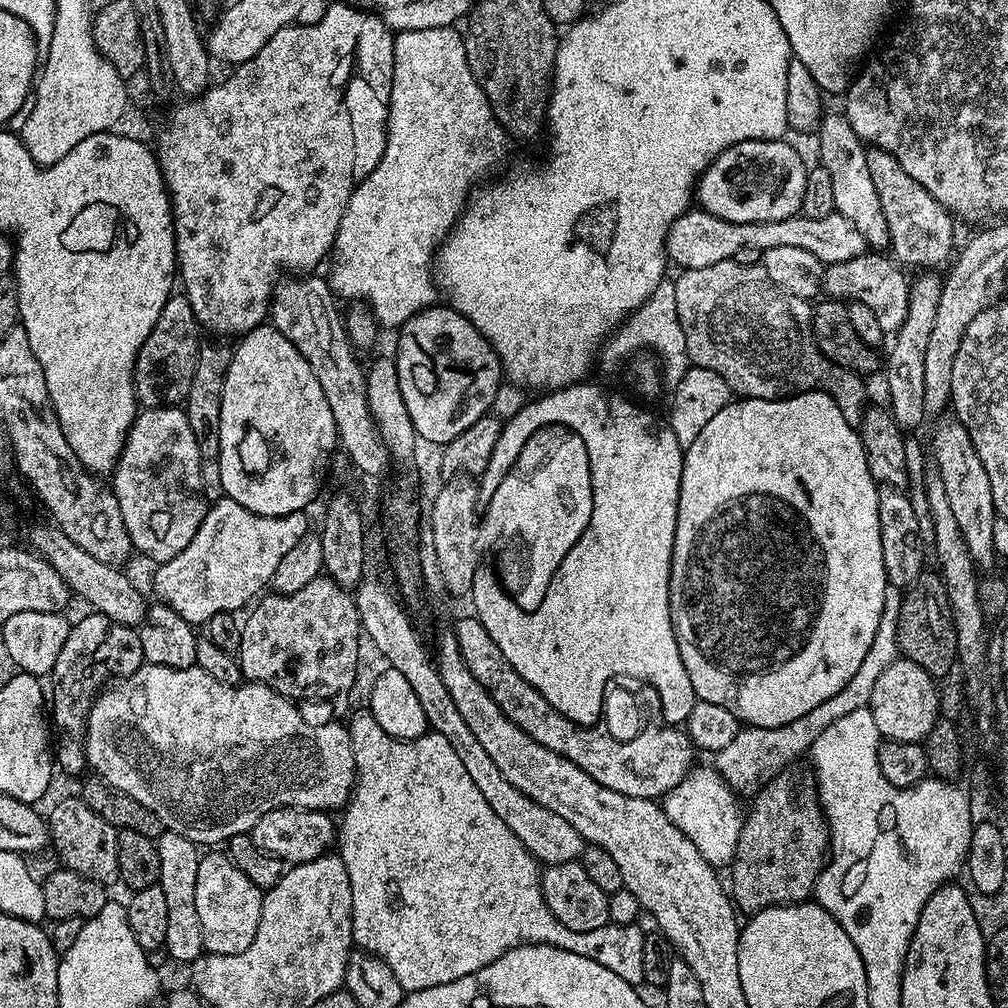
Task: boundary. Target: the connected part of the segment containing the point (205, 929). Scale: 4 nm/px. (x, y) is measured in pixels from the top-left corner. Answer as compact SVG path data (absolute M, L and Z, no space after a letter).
M212 850L209 854L201 855L198 866L198 883L194 885L194 906L198 906L198 922L202 922L202 942L205 953L214 954L242 954L254 942L256 936L261 935L264 918L264 892L234 862L220 850Z

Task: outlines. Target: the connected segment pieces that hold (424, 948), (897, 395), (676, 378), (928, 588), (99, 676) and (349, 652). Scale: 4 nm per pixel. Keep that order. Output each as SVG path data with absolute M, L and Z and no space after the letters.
M367 710L354 713L352 721L347 721L346 727L354 746L356 786L352 790L351 800L348 801L343 809L344 821L341 819L338 824L338 855L342 858L342 862L346 866L346 874L350 878L350 890L352 891L352 939L357 949L375 954L383 959L390 966L390 970L394 972L394 977L404 987L405 993L410 993L426 990L430 986L442 986L444 983L454 982L458 978L466 978L470 974L490 966L490 962L502 958L502 954L506 954L509 948L516 948L520 944L549 944L550 946L564 944L564 926L562 926L562 922L558 922L558 918L554 918L550 914L550 906L546 906L546 898L542 894L542 886L540 885L541 865L535 856L528 853L526 846L522 846L522 842L518 842L518 838L512 833L510 826L506 826L506 822L502 822L502 818L498 818L498 814L494 814L494 810L490 810L490 802L486 802L486 798L482 798L482 790L478 790L478 786L474 786L474 781L471 780L470 773L466 771L466 766L462 766L462 761L458 758L457 752L443 740L442 734L433 733L432 740L428 740L429 738L425 735L419 736L417 740L396 740L390 734L386 734L386 730L382 730L382 726L378 726L378 722L374 722L372 713Z
M909 288L907 318L894 334L892 348L884 360L884 375L886 374L886 388L890 400L888 410L902 430L914 428L926 418L923 363L926 362L927 340L933 330L940 298L941 292L916 292L916 288Z
M665 280L654 290L654 294L648 296L646 303L638 308L627 320L621 324L612 336L605 341L600 352L600 360L614 366L622 360L627 361L639 352L652 351L661 358L664 363L662 374L665 383L675 386L685 376L690 366L688 351L686 350L686 338L682 331L681 320L677 312L677 290L673 281Z
M935 571L921 572L903 593L898 610L898 646L903 659L918 662L931 676L943 678L951 668L957 667L956 631L948 605L948 588Z
M98 611L91 615L82 617L69 627L66 646L62 646L62 654L58 654L58 662L54 662L50 673L50 720L61 736L56 752L54 748L54 760L59 771L61 768L72 776L86 768L82 741L94 697L113 678L134 674L145 663L140 633L135 627L114 622Z
M321 574L297 593L271 595L265 595L251 609L253 612L243 617L238 653L243 679L273 688L279 696L287 696L293 702L332 700L346 695L356 676L360 640L362 644L353 593Z

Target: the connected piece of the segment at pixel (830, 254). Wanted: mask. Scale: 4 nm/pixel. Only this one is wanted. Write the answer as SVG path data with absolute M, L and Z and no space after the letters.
M696 208L696 269L704 266L712 266L716 262L735 259L744 248L754 248L757 252L773 249L781 246L801 247L809 250L824 265L836 264L836 217L839 215L834 211L823 218L810 218L803 214L791 216L788 219L780 219L778 222L758 223L734 223L718 218L701 208Z

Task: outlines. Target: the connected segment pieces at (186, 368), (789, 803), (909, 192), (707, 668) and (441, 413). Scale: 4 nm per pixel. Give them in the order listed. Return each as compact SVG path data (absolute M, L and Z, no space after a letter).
M169 296L166 306L162 306L162 314L158 314L158 322L154 322L154 330L150 330L146 342L142 342L142 350L138 350L132 371L137 405L144 408L183 405L188 398L190 382L194 382L194 366L198 362L202 343L200 335L202 329L196 323L196 315L187 296Z
M789 766L761 788L747 809L736 859L730 865L730 895L744 914L761 912L779 904L799 904L813 895L816 878L826 863L830 825L820 806L813 769Z
M872 148L867 155L870 177L873 178L882 212L889 226L891 255L901 265L909 264L910 267L916 268L915 270L940 270L936 269L940 267L943 269L954 256L952 213L947 212L922 186L918 186L918 182L914 182L914 178L910 178L910 174L906 174L906 170L898 166L898 162L890 153L882 151L881 148Z
M800 392L797 396L785 396L783 400L736 398L714 414L702 434L684 449L668 587L670 614L682 654L682 666L686 666L686 674L690 674L690 686L694 686L697 700L726 706L741 725L781 728L794 722L794 718L815 712L822 702L834 698L834 694L854 678L858 666L862 666L862 658L866 658L866 650L870 650L870 642L874 642L882 618L884 595L890 587L882 562L878 494L876 479L870 474L870 466L866 466L859 431L842 418L842 410L825 392Z
M433 306L414 314L398 329L396 340L396 361L398 384L406 414L413 422L417 437L428 444L443 446L450 443L462 430L474 426L478 418L489 415L497 403L498 388L502 383L500 356L490 346L490 342L460 312L450 306Z

